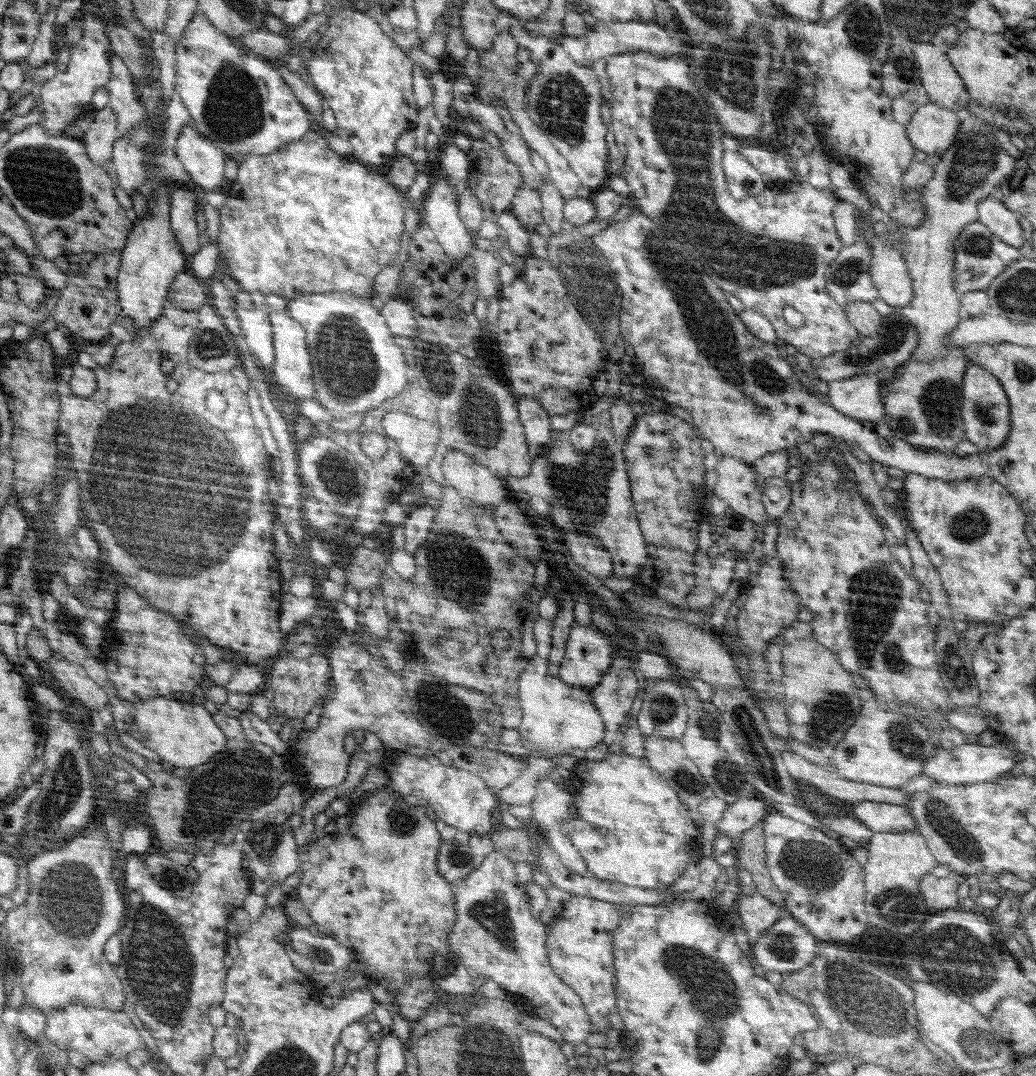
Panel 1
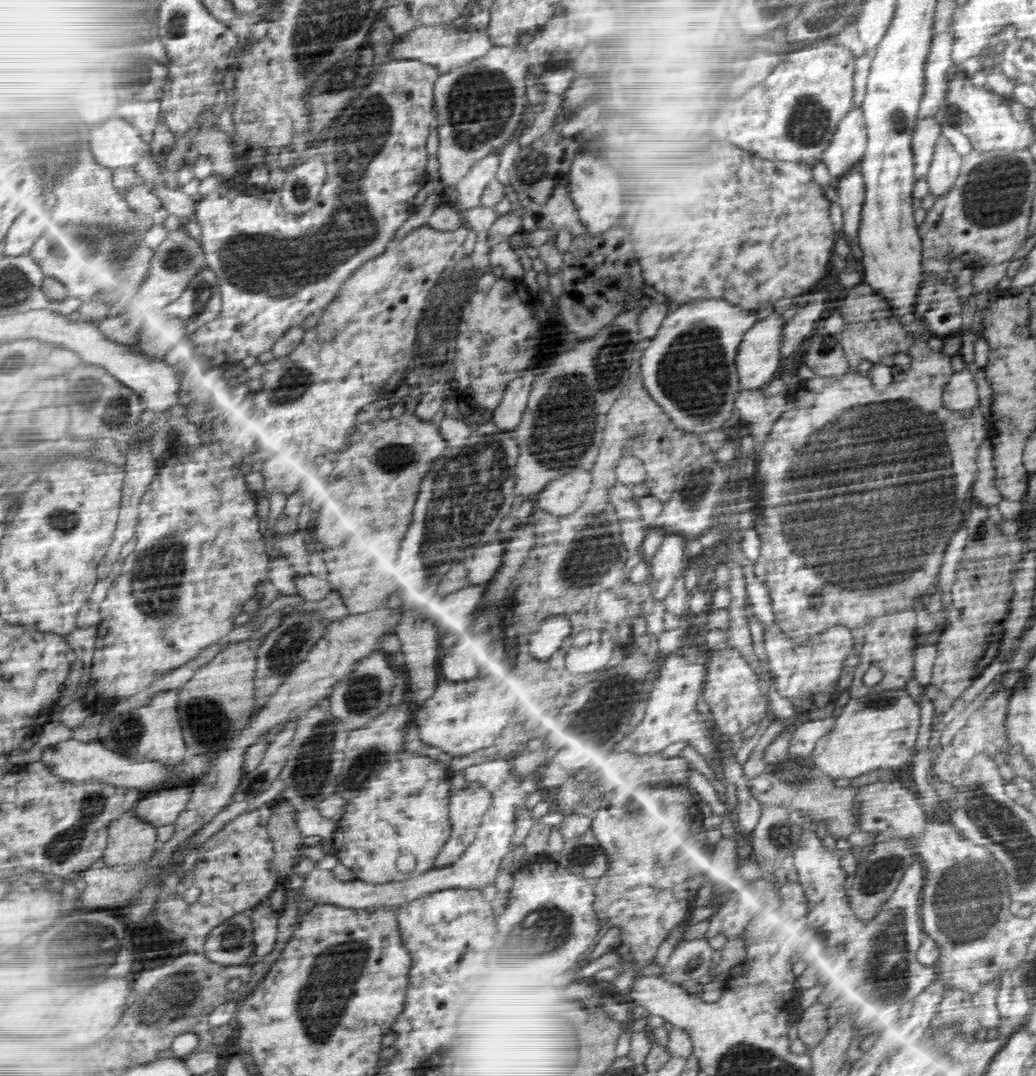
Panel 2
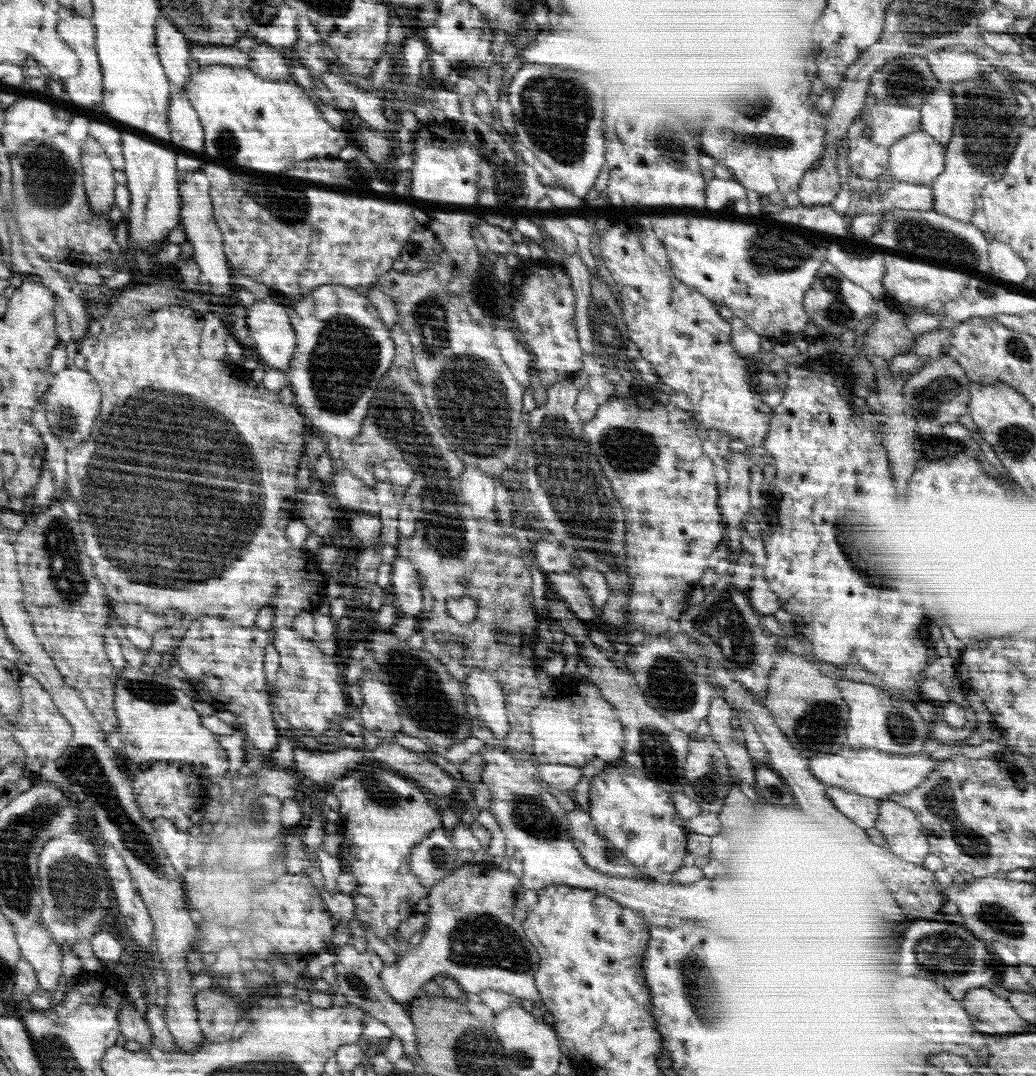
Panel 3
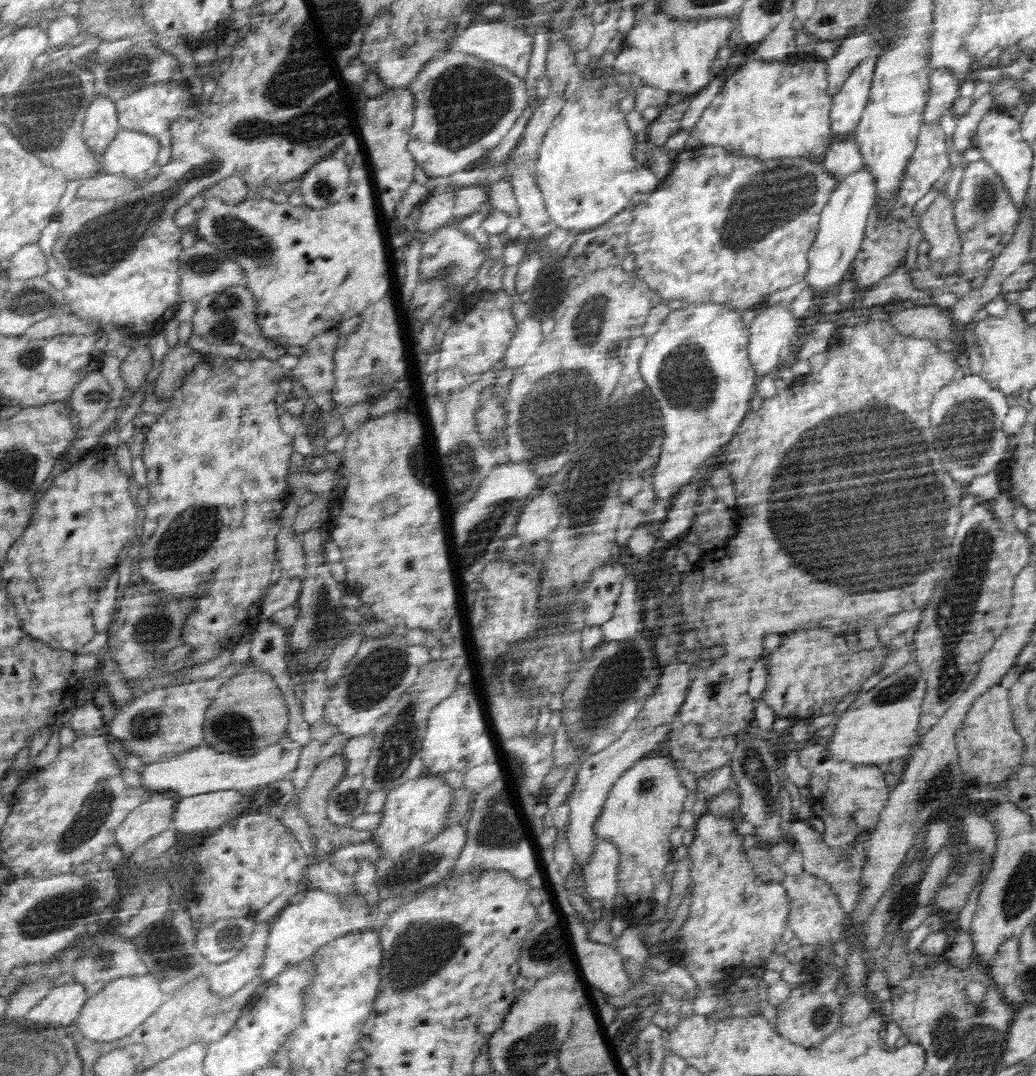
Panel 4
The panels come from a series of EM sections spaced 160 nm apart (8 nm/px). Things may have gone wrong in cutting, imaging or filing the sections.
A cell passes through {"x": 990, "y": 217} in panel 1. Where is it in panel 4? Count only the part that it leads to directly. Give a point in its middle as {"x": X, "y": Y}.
{"x": 30, "y": 262}

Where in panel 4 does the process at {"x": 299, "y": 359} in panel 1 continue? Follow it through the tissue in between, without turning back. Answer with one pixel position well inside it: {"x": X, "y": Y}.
{"x": 773, "y": 329}

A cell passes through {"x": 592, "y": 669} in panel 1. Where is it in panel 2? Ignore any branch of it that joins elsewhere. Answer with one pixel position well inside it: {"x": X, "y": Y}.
{"x": 458, "y": 665}

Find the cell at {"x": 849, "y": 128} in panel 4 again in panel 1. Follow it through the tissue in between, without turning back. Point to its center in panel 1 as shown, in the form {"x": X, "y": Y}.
{"x": 205, "y": 163}

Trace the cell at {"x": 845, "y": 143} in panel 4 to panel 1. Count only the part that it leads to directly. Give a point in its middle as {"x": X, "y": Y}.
{"x": 184, "y": 214}

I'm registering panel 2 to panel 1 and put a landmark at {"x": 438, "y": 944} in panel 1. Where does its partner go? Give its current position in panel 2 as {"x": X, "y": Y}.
{"x": 593, "y": 940}

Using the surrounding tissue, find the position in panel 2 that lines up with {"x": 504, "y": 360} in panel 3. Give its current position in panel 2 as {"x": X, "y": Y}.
{"x": 537, "y": 377}

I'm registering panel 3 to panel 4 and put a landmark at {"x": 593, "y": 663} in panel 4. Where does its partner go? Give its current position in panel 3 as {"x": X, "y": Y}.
{"x": 425, "y": 655}

